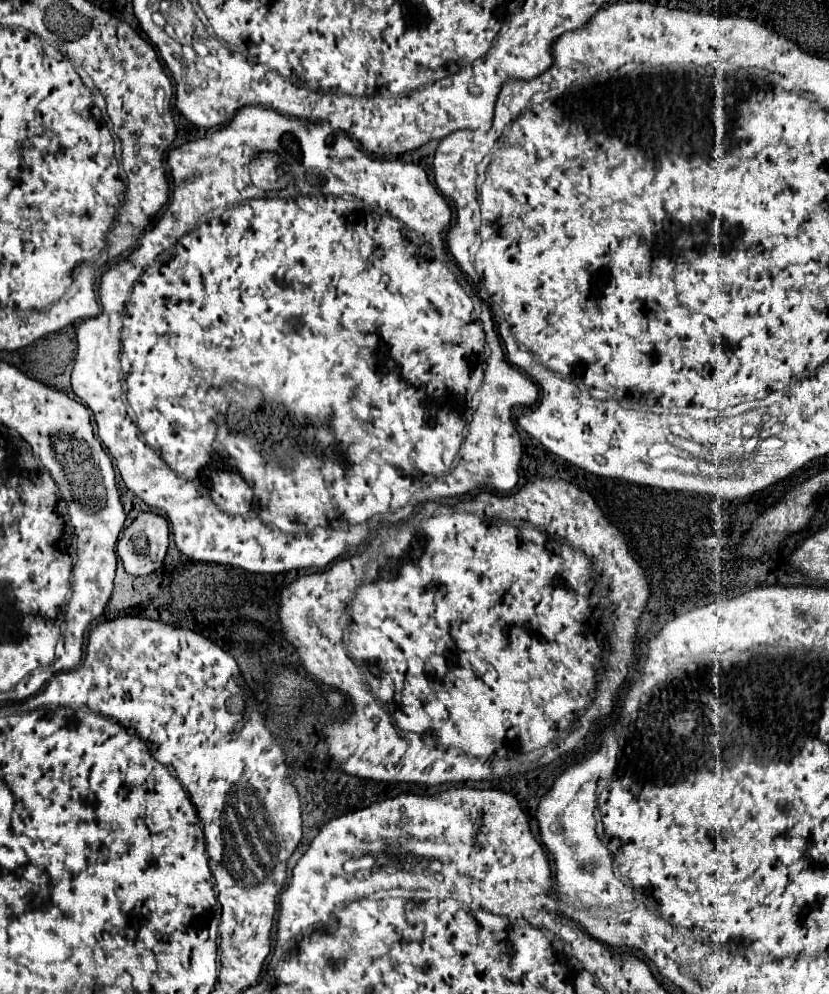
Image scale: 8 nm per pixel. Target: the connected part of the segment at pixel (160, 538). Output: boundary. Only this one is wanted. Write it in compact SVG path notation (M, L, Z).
M145 511L123 529L117 555L129 575L147 575L163 565L169 539L169 523L163 515Z

